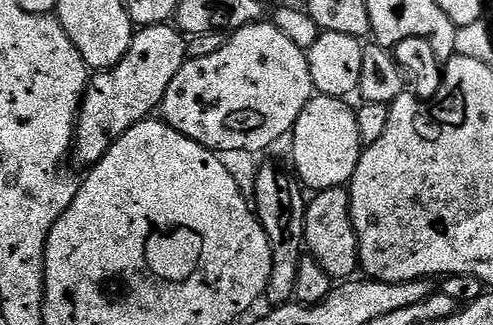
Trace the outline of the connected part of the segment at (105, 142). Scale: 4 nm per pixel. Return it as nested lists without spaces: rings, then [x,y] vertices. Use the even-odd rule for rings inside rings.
[[[174,24],[143,26],[135,33],[132,44],[112,70],[95,73],[87,81],[86,91],[78,111],[78,125],[74,135],[72,158],[83,168],[95,166],[105,154],[136,124],[147,121],[150,114],[161,107],[176,72],[188,61],[186,39]]]

